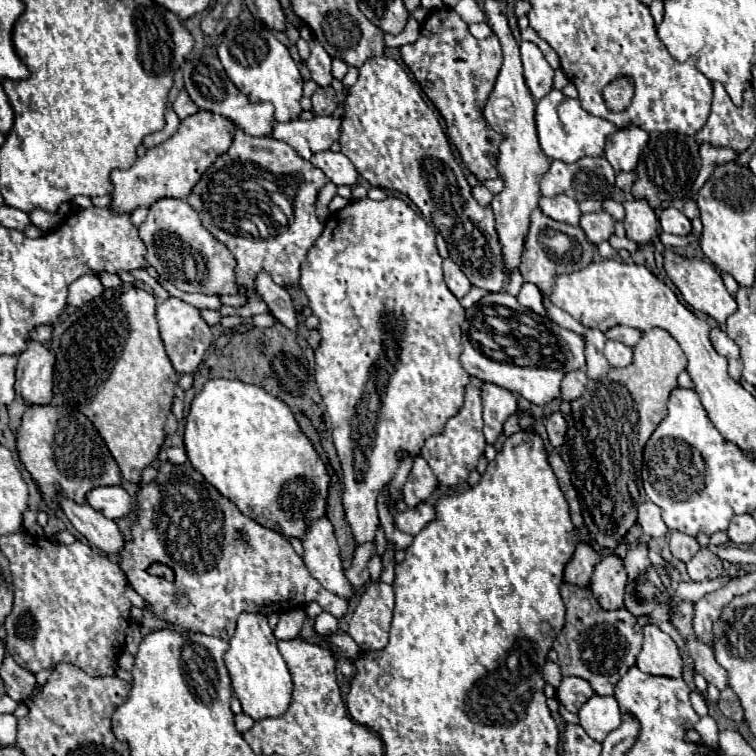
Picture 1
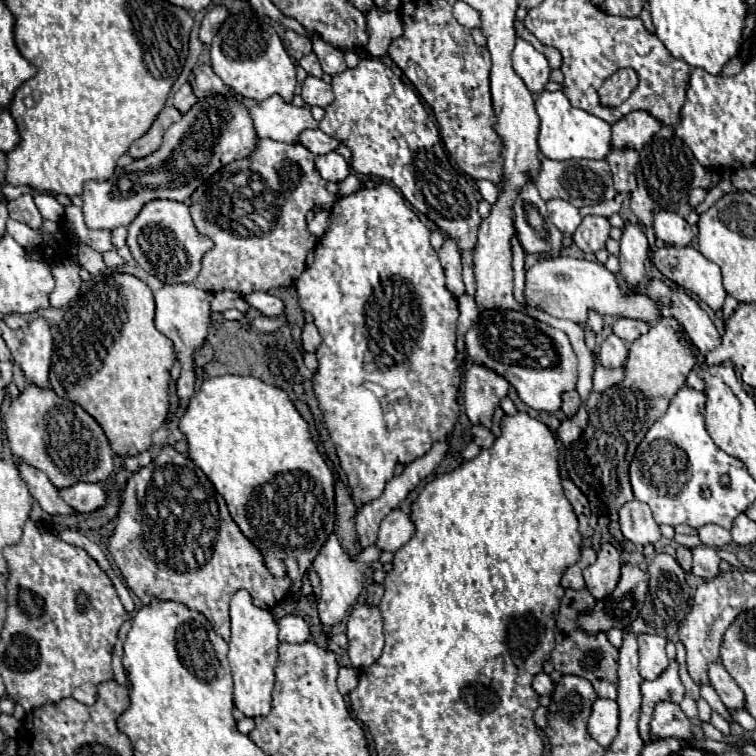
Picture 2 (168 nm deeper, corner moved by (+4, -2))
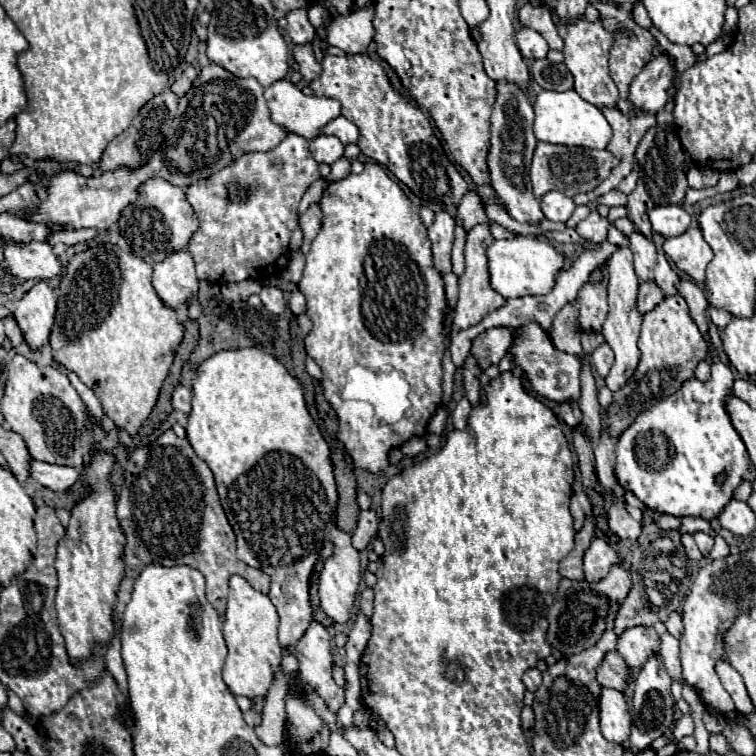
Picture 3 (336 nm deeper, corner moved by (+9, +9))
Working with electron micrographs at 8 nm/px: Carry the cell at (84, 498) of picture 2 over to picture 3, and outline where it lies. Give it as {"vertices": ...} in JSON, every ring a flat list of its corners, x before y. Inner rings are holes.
{"vertices":[[32,461,30,477,52,491,68,491,70,487,74,487,74,483,78,483,80,473,72,467,60,467,60,465,50,465,50,463,42,463,42,461]]}

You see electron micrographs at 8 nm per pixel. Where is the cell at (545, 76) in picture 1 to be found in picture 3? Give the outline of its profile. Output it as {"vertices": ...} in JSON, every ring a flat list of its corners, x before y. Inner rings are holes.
{"vertices":[[522,27,518,33,516,33,516,45,522,53,522,57,526,59,544,59,546,53,548,53,548,43,544,41,544,37,534,31,534,29,528,29,528,27]]}

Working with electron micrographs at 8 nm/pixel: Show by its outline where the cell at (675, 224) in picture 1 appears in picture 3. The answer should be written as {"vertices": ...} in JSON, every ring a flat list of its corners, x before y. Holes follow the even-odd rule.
{"vertices":[[664,205,652,209,650,223,652,229,662,237,676,237,692,225,692,217,680,205]]}

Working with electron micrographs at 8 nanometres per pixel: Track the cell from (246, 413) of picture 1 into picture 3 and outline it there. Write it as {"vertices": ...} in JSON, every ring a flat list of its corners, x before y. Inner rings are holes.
{"vertices":[[236,349,212,355,198,367,192,383,192,393,194,397,192,411,188,415,186,435,196,455,206,461,214,473,222,507,236,533,238,557,246,565,262,569,272,577,268,597,280,617,278,639,284,647,284,657,279,672,276,671,272,687,266,693,262,723,254,727,254,731,266,745,280,745,284,743,286,721,282,699,288,693,289,683,298,670,298,661,290,653,290,645,294,645,312,623,308,579,320,549,324,547,324,543,328,543,330,531,336,525,338,495,332,475,330,449,306,409,304,391,300,383,286,371,286,367,274,355,268,355,260,349]]}

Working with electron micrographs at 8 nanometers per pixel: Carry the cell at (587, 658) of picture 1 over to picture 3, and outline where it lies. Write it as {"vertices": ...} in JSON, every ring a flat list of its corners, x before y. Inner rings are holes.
{"vertices":[[608,651,604,655,604,661,596,669,596,679,600,681,602,687,612,687,616,691,626,691,628,675,628,665,626,661,618,655,618,651]]}

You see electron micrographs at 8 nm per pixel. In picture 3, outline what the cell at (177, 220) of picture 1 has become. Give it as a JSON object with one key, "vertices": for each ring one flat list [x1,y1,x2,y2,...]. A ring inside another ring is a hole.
{"vertices":[[164,179,146,181,140,187,138,199,122,211,118,225,120,235,128,241,132,251,150,265,164,261,164,257,168,257,168,253,176,253,176,249,186,249,192,233,200,227,184,191]]}

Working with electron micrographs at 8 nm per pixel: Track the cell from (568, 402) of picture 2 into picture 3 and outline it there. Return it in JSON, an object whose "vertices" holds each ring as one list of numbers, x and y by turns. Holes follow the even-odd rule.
{"vertices":[[578,401,560,403,560,417,566,421,568,427,576,427,582,421,582,411,578,407]]}

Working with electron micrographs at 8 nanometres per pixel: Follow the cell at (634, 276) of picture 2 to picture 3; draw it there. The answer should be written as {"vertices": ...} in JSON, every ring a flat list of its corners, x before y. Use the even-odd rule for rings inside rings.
{"vertices":[[620,245,616,253,612,253,612,257,608,259,608,305,609,312,602,327,602,335,605,341,614,349,614,365,606,377,606,385,610,391,620,389,628,377,636,371,638,359,640,359,640,351,636,347,636,341,639,339,640,323,642,317,636,311,636,295,638,295,638,279,634,275,634,267,632,267,632,251,626,245]]}

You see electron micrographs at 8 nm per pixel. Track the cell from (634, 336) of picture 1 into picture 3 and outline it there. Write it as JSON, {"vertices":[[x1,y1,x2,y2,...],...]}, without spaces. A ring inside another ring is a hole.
{"vertices":[[642,283,640,291,638,291,638,299,636,299,636,311,640,315,650,313,658,303,662,301,660,291,652,285,652,283]]}

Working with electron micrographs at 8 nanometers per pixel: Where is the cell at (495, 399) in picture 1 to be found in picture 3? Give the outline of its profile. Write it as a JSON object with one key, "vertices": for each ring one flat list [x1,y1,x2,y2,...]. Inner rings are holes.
{"vertices":[[496,327,480,333,472,341,470,355,476,359,478,367,484,371,490,365,498,365,500,359,506,355,508,347,512,343,512,333,506,327]]}

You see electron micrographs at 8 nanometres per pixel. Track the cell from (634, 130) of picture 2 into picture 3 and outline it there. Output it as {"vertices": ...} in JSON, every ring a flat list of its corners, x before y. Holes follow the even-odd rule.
{"vertices":[[664,53,654,57,630,83,628,101,632,107,648,115,658,115,668,101,666,89,670,87,672,75,674,67,670,59]]}

